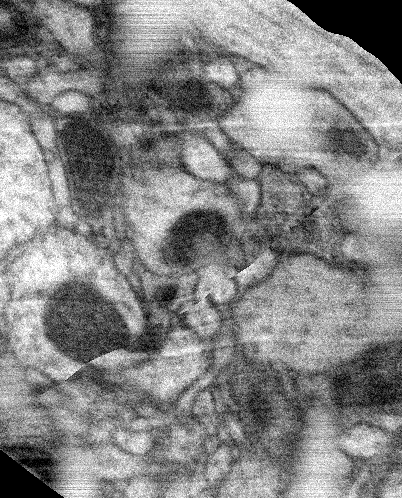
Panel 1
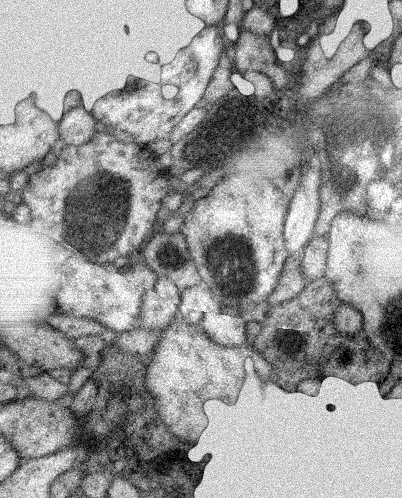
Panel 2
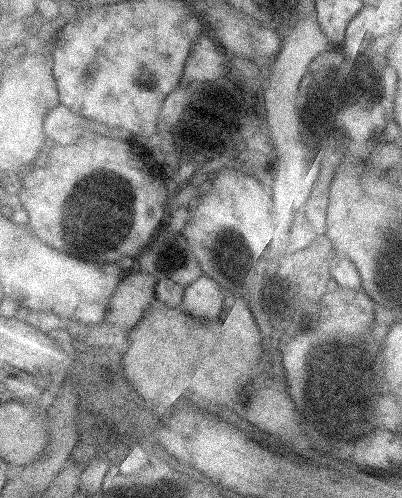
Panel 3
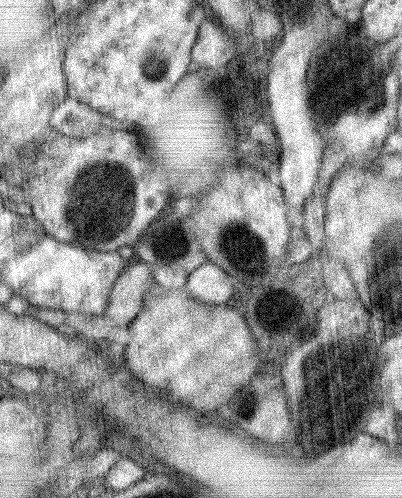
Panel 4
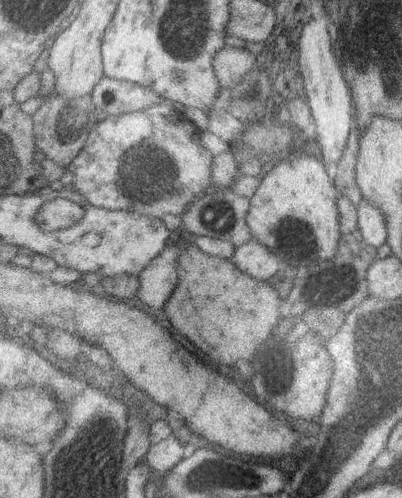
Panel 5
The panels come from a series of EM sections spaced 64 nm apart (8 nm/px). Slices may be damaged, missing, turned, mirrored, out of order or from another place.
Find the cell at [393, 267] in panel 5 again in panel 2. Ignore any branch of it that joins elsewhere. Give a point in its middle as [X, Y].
[361, 366]

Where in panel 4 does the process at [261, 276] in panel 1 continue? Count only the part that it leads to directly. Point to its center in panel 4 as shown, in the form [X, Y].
[210, 283]

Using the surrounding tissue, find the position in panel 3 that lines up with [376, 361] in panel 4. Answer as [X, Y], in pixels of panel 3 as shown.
[386, 350]

